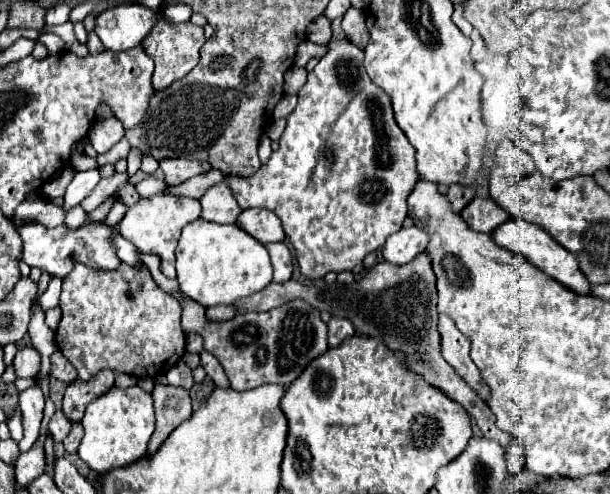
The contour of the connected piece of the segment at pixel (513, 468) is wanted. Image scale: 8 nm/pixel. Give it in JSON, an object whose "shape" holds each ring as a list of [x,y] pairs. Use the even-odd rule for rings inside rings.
{"shape":[[[512,442],[506,448],[506,464],[508,464],[508,472],[510,474],[518,474],[524,470],[524,454],[522,454],[522,446],[518,446],[516,442]]]}

